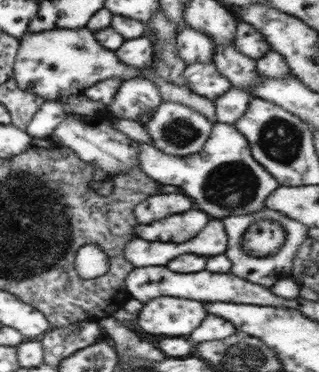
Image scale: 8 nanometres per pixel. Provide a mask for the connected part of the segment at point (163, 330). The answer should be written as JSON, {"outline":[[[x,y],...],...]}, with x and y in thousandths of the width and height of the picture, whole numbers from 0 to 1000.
{"outline":[[[502,796],[464,806],[433,849],[433,876],[464,898],[583,903],[646,855],[633,812]]]}

